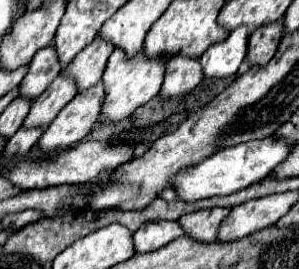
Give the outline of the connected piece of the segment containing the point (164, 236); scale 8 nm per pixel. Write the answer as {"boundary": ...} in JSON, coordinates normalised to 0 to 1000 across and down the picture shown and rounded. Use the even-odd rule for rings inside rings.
{"boundary":[[[502,822],[448,866],[448,918],[462,941],[502,941],[609,874],[615,851],[595,822]]]}

